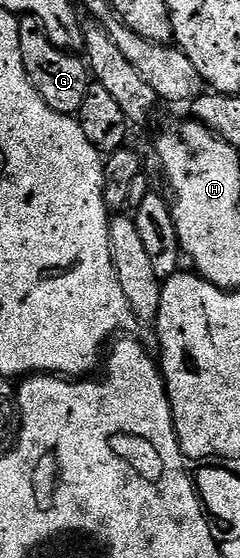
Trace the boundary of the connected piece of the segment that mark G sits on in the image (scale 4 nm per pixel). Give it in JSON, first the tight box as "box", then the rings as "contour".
{"box":[20,16,90,116],"contour":[[[24,16],[20,20],[20,49],[22,62],[28,75],[28,81],[38,90],[38,94],[54,110],[64,116],[79,113],[82,98],[86,98],[86,90],[90,83],[88,65],[79,55],[63,52],[44,32],[44,27],[33,16]]]}

